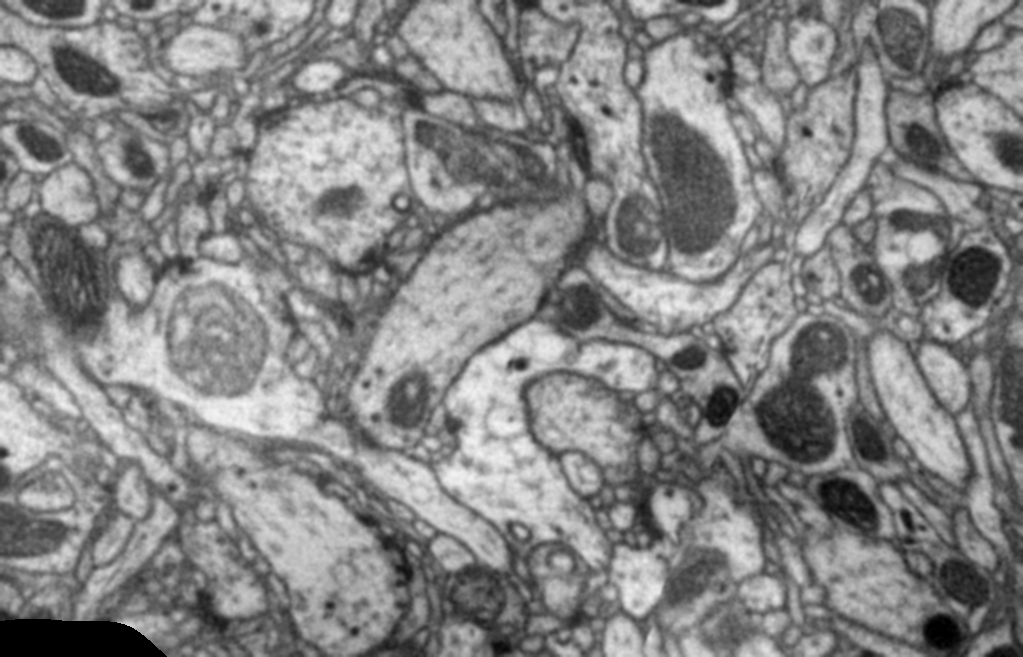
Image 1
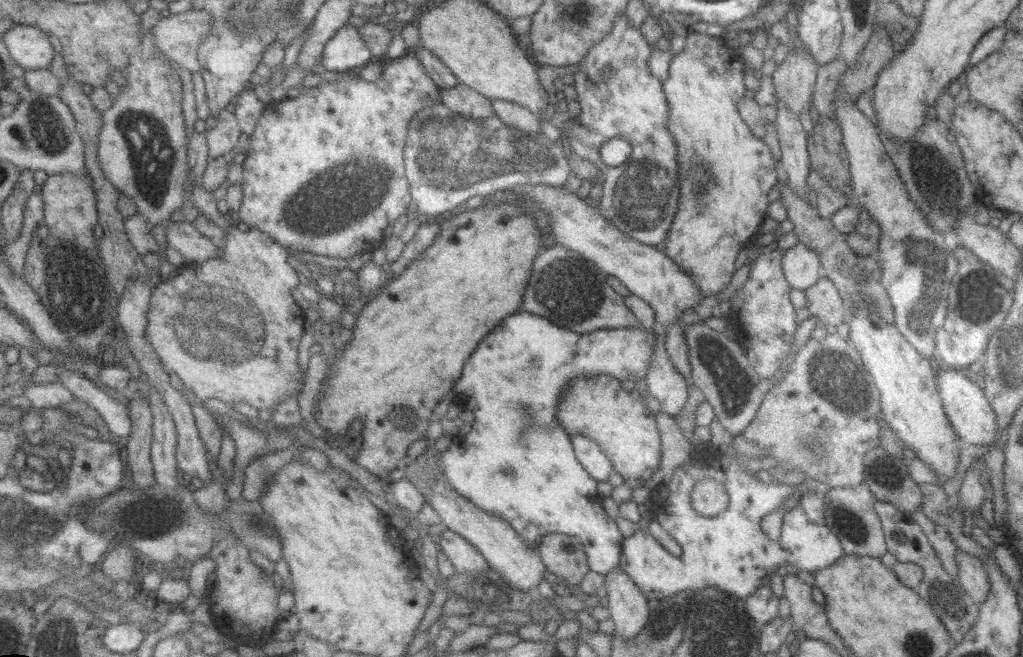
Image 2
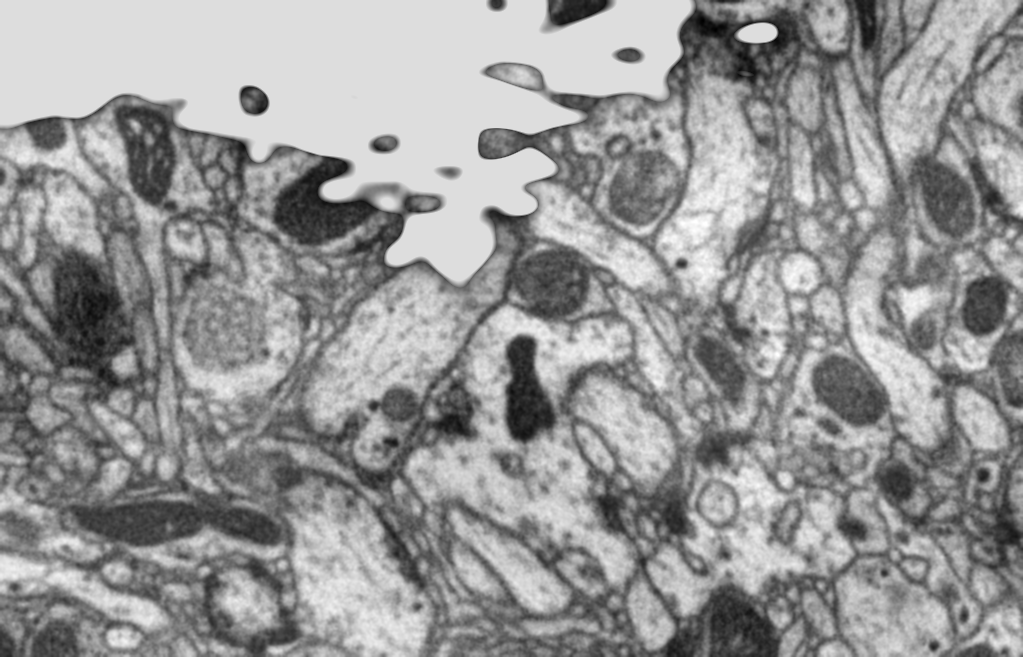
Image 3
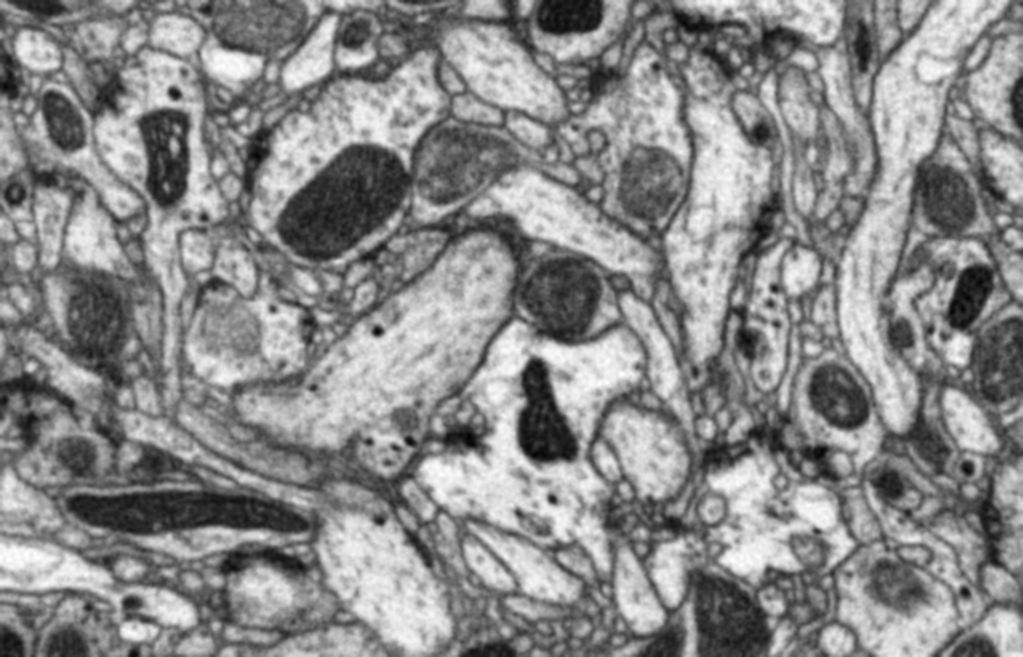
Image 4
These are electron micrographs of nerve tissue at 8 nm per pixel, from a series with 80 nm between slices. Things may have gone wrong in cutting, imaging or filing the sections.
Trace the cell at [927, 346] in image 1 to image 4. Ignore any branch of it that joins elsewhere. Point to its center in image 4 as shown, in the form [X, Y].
[965, 419]

